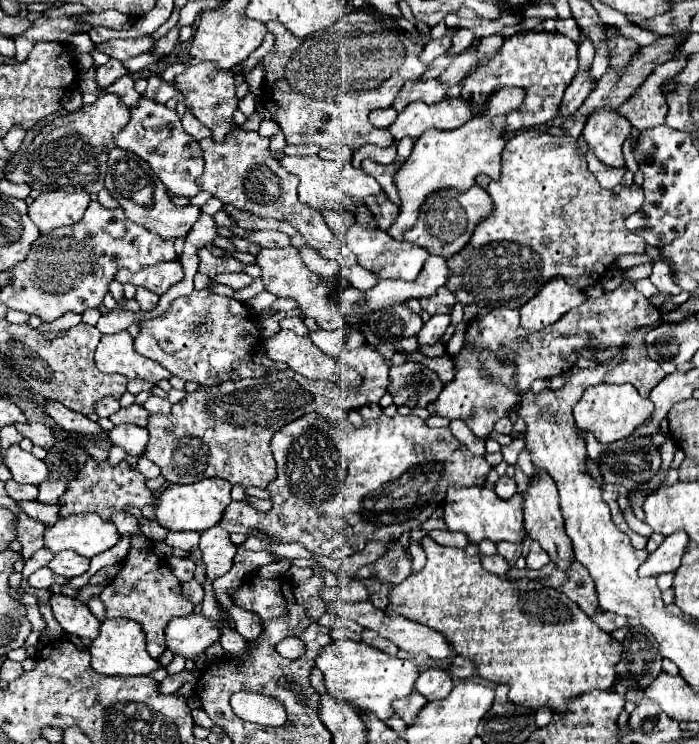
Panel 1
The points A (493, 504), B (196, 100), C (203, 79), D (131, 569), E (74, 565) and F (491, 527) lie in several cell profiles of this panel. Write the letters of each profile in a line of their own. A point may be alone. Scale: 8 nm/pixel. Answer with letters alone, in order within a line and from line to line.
A F
B C
D
E

